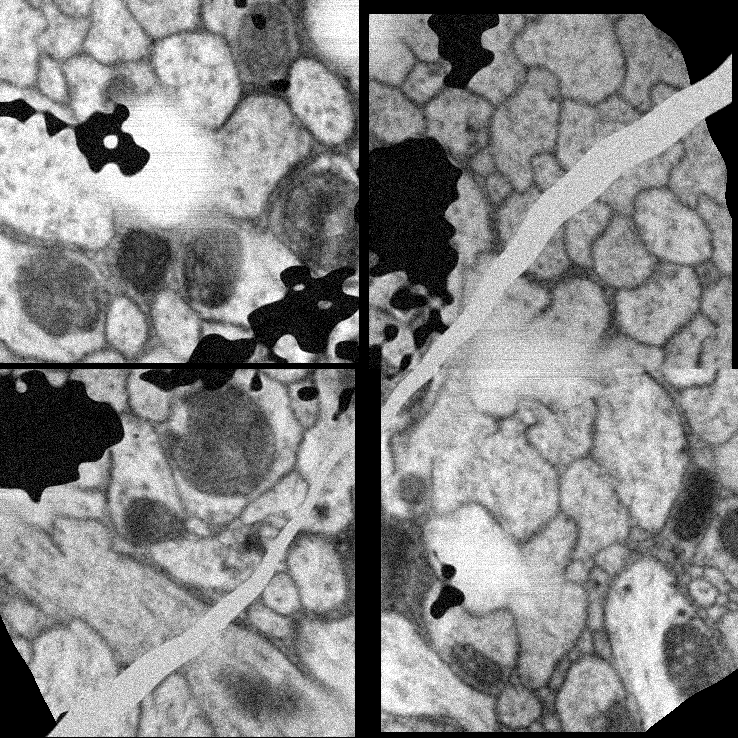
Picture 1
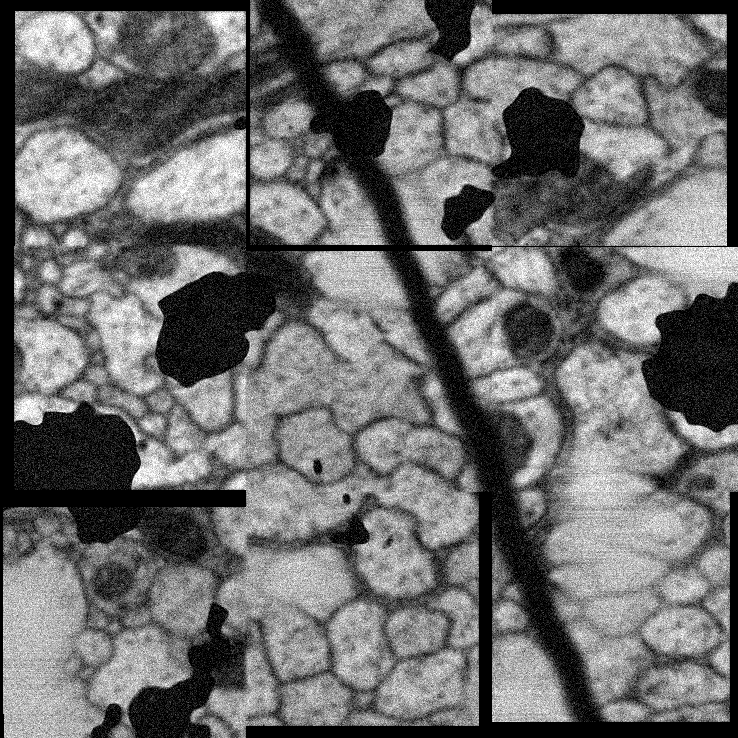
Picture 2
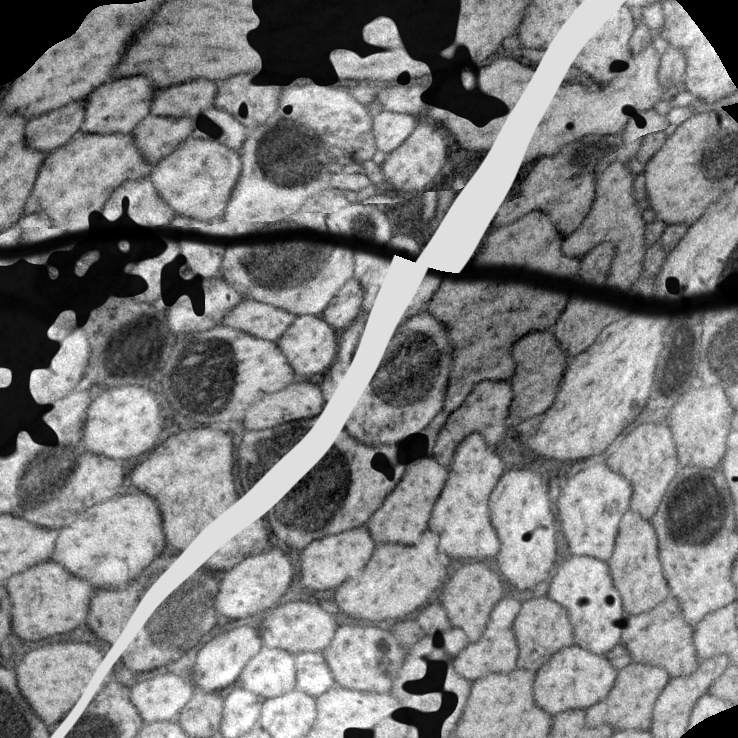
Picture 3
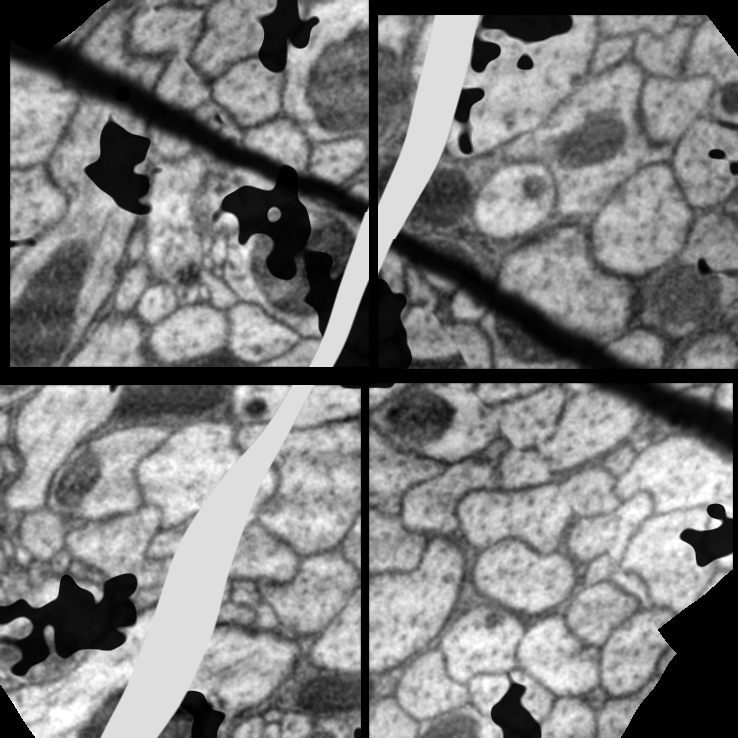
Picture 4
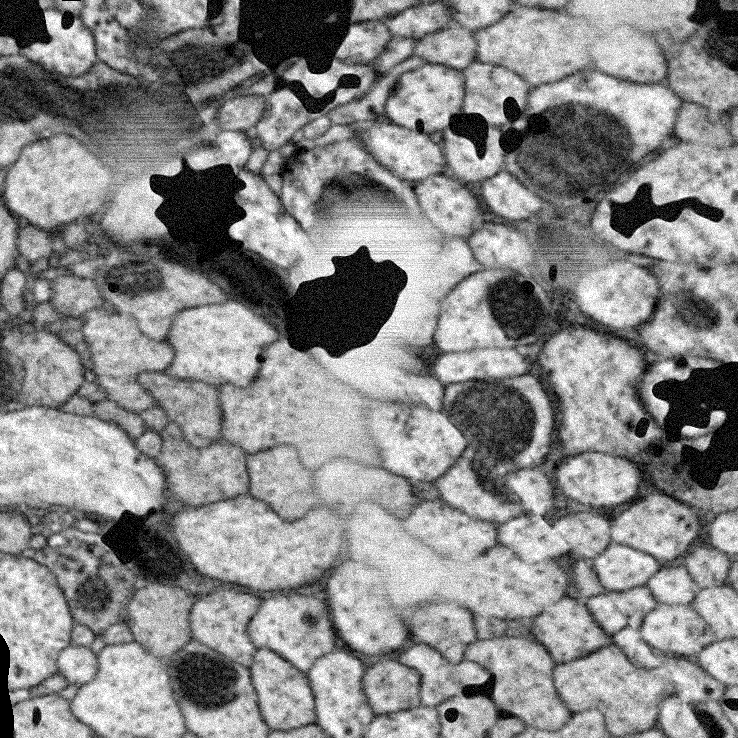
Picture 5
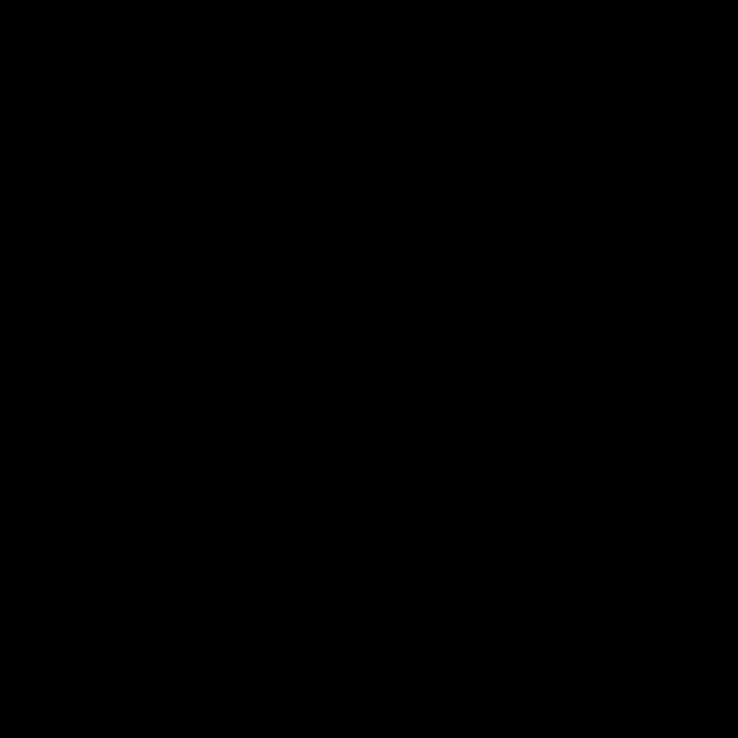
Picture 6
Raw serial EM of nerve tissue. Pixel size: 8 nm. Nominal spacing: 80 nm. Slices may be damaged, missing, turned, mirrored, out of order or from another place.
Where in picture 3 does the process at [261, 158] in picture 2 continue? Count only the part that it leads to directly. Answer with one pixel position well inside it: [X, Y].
[391, 130]

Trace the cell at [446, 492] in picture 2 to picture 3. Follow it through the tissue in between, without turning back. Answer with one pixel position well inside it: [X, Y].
[460, 518]

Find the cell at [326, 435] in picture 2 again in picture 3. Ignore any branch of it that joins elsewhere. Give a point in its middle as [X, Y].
[536, 380]

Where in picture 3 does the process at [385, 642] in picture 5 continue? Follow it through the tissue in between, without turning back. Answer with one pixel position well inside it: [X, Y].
[521, 516]

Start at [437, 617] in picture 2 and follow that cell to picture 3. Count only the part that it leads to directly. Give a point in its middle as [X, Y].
[543, 628]

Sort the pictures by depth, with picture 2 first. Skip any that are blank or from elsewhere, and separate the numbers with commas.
2, 5, 4, 1, 3

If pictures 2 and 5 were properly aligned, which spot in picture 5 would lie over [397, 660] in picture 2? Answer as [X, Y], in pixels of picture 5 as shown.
[380, 713]

